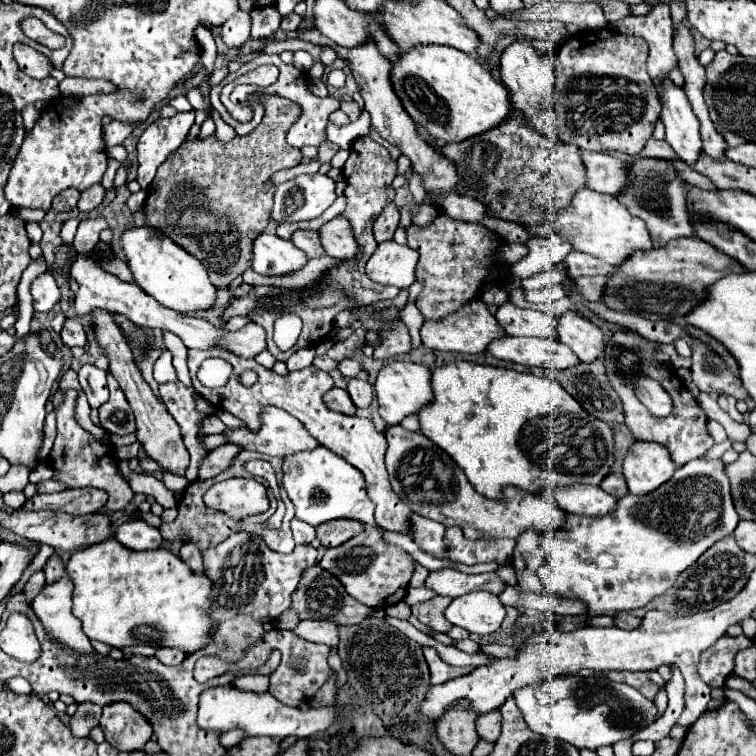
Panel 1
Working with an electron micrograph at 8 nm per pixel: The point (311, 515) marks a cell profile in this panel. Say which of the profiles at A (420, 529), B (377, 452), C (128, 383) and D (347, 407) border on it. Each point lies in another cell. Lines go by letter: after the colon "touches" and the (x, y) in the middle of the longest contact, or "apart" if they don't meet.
A: apart
B: touches (360, 472)
C: apart
D: apart

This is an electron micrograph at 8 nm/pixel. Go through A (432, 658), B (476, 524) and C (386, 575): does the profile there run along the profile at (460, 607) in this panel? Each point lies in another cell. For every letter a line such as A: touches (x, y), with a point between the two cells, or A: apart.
A: apart
B: apart
C: apart

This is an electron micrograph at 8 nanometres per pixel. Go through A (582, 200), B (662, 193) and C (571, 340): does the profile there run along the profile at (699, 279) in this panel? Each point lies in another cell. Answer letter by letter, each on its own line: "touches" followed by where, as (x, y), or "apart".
A: touches (634, 252)
B: touches (674, 239)
C: apart

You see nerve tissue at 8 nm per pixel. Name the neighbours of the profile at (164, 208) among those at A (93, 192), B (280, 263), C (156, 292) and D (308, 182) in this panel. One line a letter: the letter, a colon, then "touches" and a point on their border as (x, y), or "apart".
A: apart
B: touches (253, 246)
C: touches (186, 252)
D: touches (272, 205)

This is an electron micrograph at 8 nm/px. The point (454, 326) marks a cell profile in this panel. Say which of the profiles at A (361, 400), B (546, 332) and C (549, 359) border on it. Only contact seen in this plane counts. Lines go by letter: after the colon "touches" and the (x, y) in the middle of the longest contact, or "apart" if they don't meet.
A: apart
B: touches (500, 325)
C: touches (495, 340)

